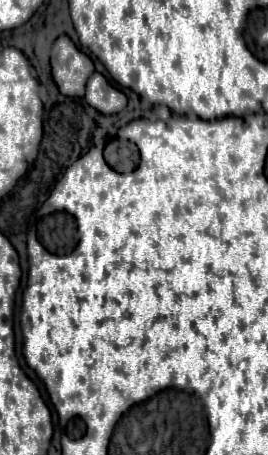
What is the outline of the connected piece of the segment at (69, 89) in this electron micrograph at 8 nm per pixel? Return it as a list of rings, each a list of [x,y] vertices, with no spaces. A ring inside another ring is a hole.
[[[60,35],[50,51],[52,79],[66,97],[84,97],[86,81],[94,73],[94,63],[66,35]]]

